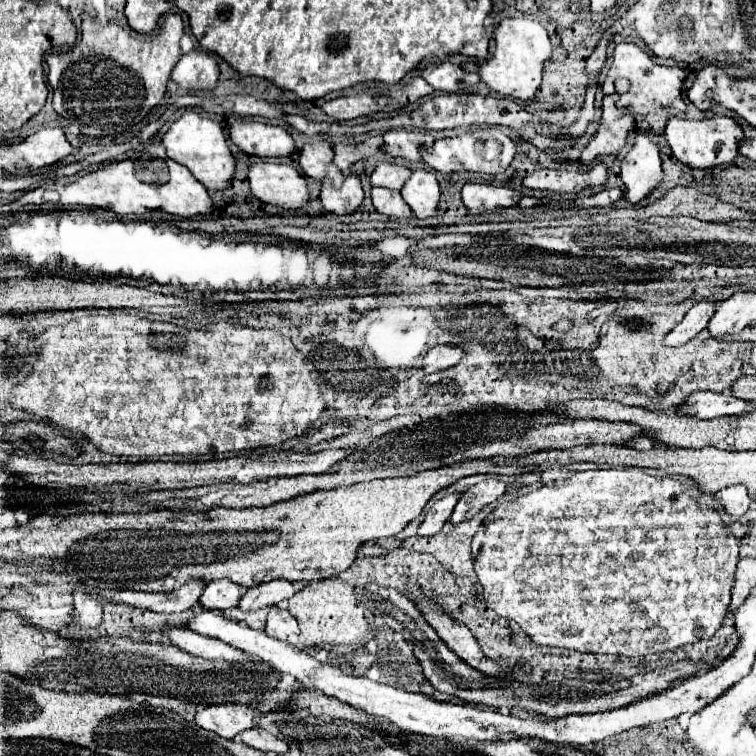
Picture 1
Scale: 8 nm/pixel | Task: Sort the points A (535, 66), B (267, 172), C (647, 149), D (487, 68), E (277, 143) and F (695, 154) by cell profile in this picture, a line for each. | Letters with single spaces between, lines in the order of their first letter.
A D
B
C
E
F

